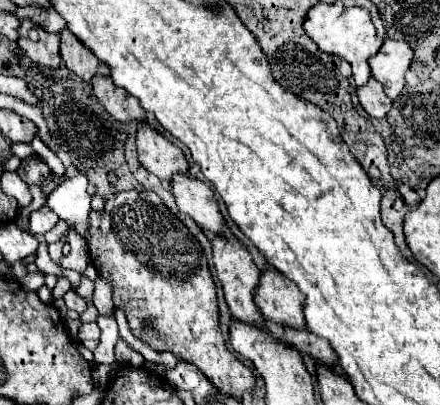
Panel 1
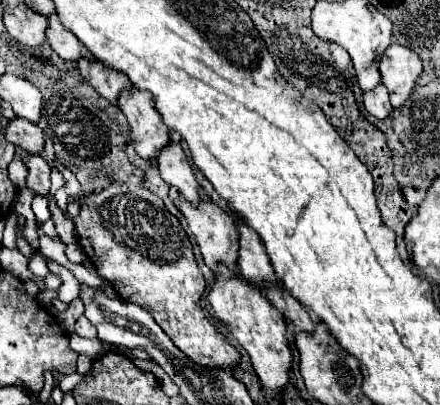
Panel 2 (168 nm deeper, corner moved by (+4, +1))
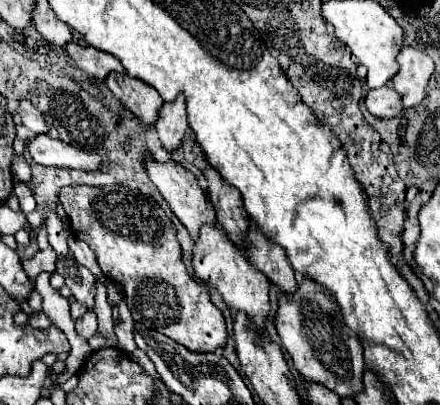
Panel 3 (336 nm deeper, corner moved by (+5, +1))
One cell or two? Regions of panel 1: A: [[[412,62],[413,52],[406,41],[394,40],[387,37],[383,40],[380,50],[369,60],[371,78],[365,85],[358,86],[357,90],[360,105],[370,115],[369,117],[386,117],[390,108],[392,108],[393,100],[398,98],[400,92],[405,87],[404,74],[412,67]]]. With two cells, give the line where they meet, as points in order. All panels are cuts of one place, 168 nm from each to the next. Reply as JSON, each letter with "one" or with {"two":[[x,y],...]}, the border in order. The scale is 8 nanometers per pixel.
{"A":{"two":[[371,78],[375,78],[381,84],[383,90],[393,99]]}}

